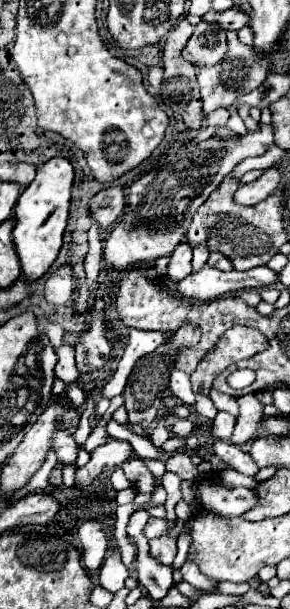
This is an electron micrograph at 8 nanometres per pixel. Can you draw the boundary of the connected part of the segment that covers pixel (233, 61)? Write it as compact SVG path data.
M228 31L228 51L226 51L224 59L220 63L216 63L214 67L202 67L198 73L200 93L202 93L202 101L204 101L204 115L212 113L214 109L232 105L236 99L240 99L248 91L260 87L264 83L268 71L270 71L270 63L266 61L266 57L262 55L262 59L258 63L254 57L254 47L244 45L238 39L236 31Z

